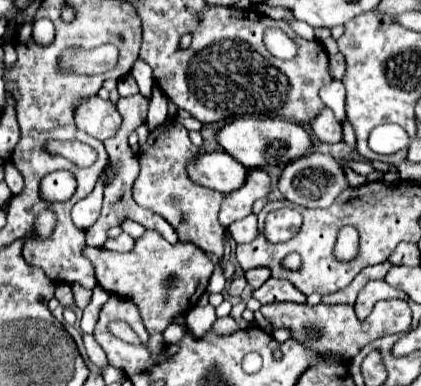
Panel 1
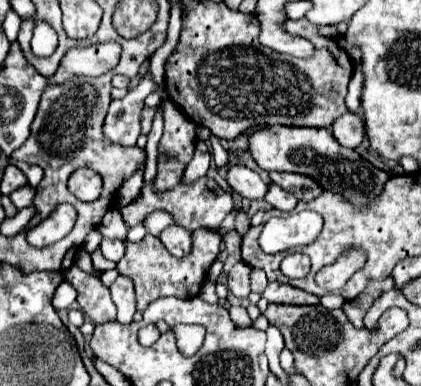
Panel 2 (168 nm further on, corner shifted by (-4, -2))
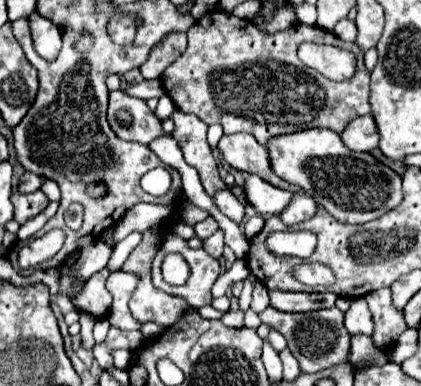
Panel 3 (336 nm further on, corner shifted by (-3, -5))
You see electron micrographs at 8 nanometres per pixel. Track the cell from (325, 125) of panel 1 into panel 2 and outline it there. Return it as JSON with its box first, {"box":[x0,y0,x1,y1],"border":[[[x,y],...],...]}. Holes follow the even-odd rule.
{"box":[330,112,366,148],"border":[[[348,112],[332,124],[330,132],[336,138],[336,142],[344,148],[356,148],[364,140],[364,134],[366,134],[362,116],[348,114]]]}

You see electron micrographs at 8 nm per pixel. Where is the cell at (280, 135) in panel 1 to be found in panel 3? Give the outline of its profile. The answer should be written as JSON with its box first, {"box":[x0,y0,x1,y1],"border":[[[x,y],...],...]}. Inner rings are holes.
{"box":[267,129,403,223],"border":[[[305,129],[279,135],[267,143],[273,171],[299,185],[305,195],[315,199],[341,223],[367,223],[379,219],[403,201],[401,177],[371,153],[357,153],[343,145],[341,137],[331,129]]]}

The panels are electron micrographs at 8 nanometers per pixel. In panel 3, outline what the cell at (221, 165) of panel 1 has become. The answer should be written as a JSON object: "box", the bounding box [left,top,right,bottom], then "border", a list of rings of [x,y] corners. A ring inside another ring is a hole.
{"box":[245,175,293,215],"border":[[[257,175],[245,181],[245,197],[261,215],[279,215],[287,203],[291,203],[293,193],[277,189]]]}

